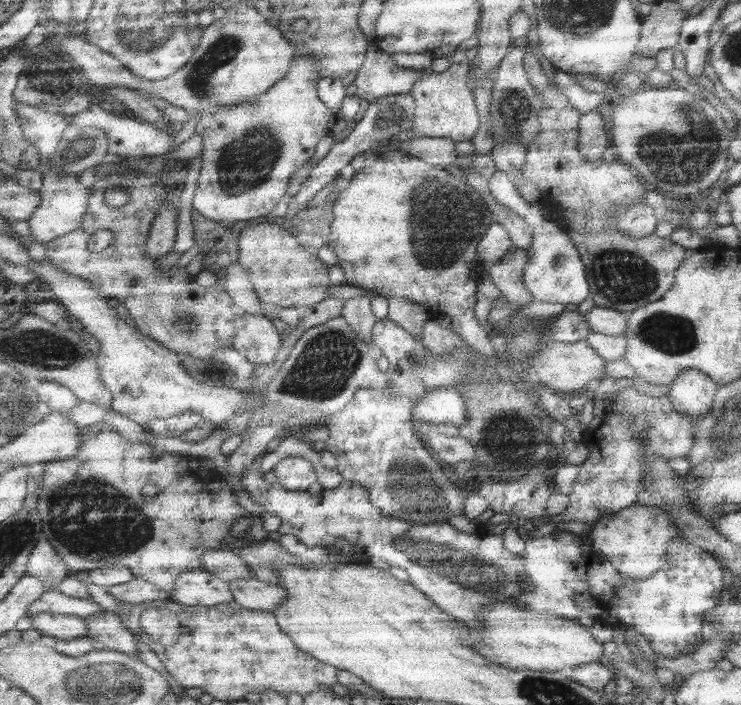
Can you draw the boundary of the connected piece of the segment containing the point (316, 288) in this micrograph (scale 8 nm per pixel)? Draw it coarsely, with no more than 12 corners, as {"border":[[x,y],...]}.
{"border":[[274,221],[247,227],[238,260],[264,302],[330,296],[330,266]]}

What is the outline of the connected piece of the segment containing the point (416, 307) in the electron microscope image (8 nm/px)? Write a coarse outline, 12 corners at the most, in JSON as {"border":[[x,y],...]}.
{"border":[[387,297],[387,319],[421,340],[427,306]]}

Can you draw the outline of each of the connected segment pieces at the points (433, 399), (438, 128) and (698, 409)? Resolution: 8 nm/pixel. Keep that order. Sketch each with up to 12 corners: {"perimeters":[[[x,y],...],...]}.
{"perimeters":[[[432,389],[415,402],[413,420],[460,428],[467,408],[454,389]],[[471,61],[424,73],[410,92],[414,126],[396,141],[472,140],[480,128]],[[687,370],[665,392],[676,412],[711,411],[718,385]]]}

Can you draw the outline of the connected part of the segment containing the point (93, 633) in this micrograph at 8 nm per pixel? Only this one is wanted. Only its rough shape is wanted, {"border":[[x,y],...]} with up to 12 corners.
{"border":[[113,612],[88,619],[104,648],[140,658],[136,634]]}

